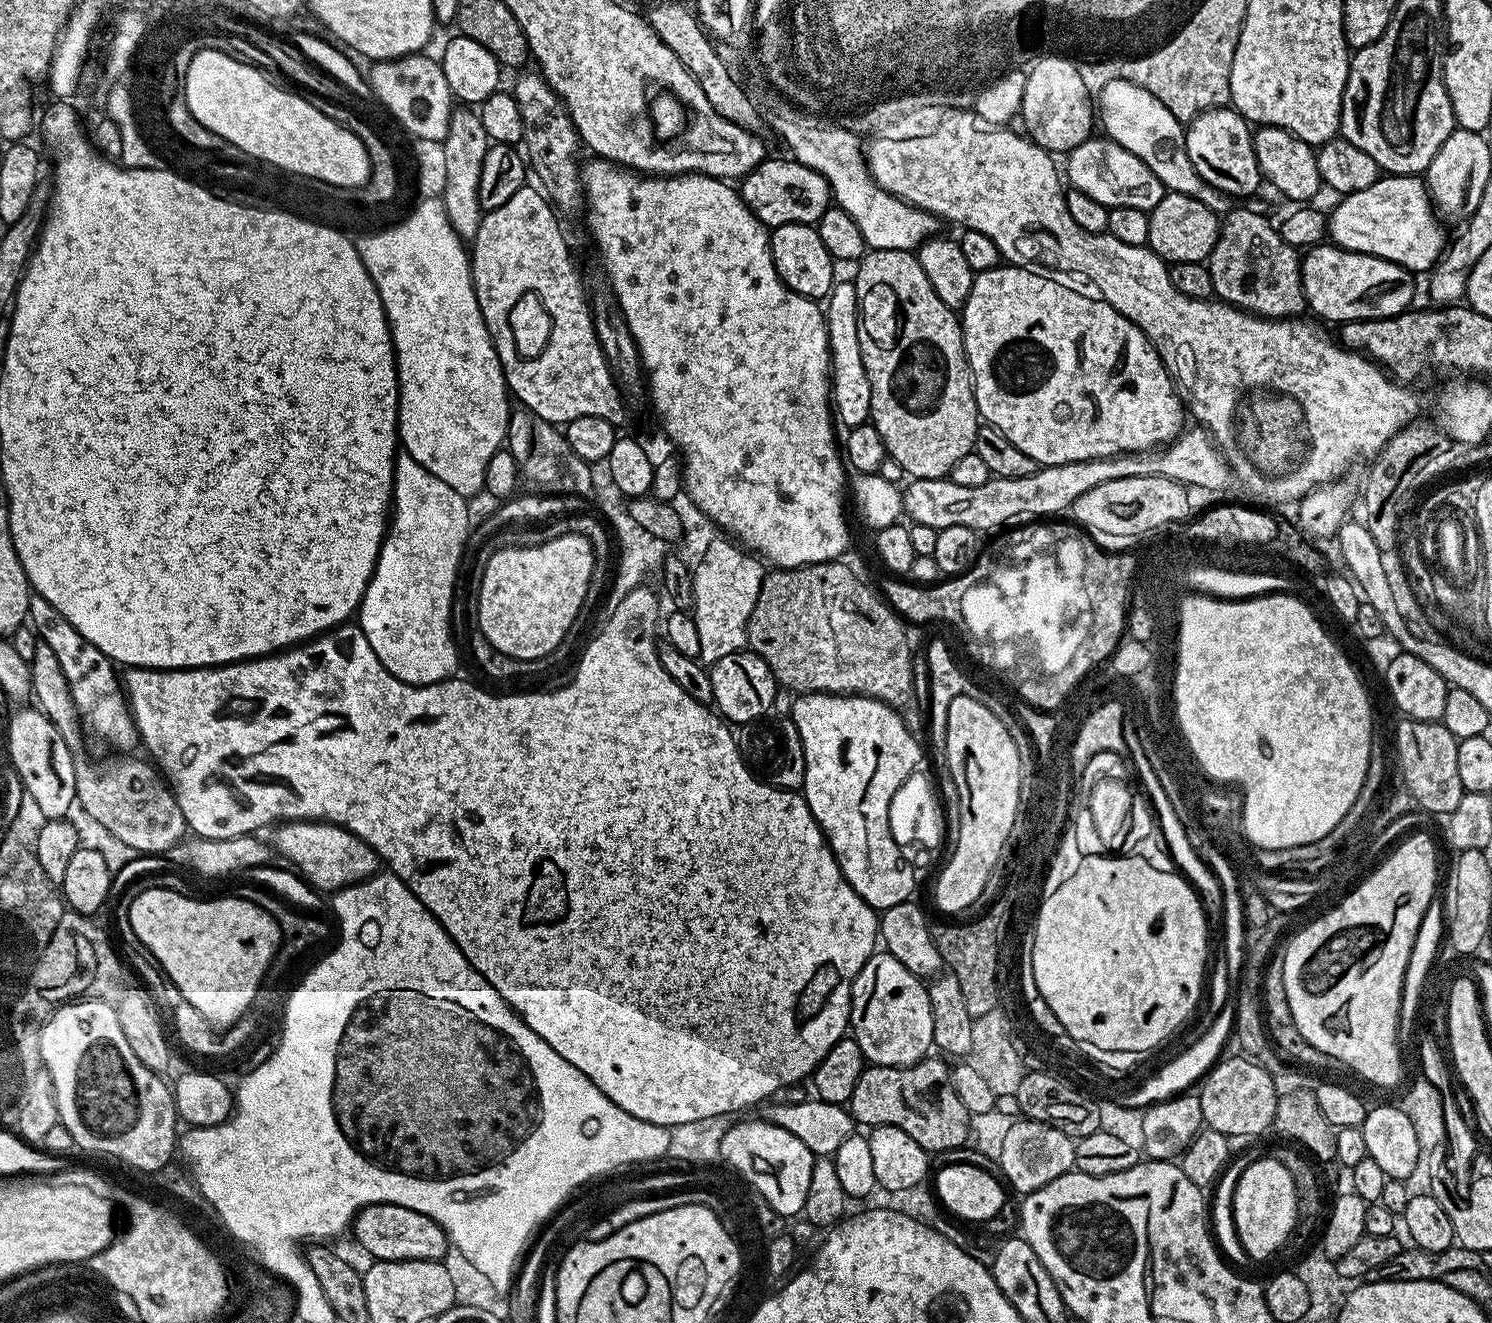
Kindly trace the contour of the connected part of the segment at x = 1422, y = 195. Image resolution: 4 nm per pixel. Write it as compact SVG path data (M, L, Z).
M1384 174L1381 175L1378 182L1374 182L1374 186L1366 186L1366 190L1349 192L1341 200L1344 201L1333 210L1332 216L1330 212L1326 220L1327 235L1336 247L1389 260L1413 274L1431 273L1433 268L1440 263L1441 257L1446 251L1445 225L1438 217L1428 189L1425 187L1425 181L1419 175L1393 176Z

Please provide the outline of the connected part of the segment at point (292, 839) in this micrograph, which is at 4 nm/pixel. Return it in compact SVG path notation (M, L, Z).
M290 820L279 825L274 848L289 860L287 863L298 870L313 888L328 894L363 882L375 875L382 861L371 846L362 842L345 828L336 824L326 824L318 820Z

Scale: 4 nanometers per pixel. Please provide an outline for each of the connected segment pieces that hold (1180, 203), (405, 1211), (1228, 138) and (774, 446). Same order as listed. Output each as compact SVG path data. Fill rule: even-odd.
M1165 191L1162 202L1148 213L1150 238L1147 247L1157 252L1169 265L1178 262L1204 262L1220 237L1221 217L1210 206L1181 192Z
M371 1204L361 1208L356 1214L356 1219L350 1225L351 1235L356 1235L356 1240L372 1255L373 1261L377 1260L438 1260L443 1261L444 1255L450 1247L448 1235L434 1222L434 1218L426 1218L426 1214L418 1214L418 1210L410 1210L406 1206L397 1204Z
M1231 106L1211 108L1209 112L1198 114L1187 121L1184 137L1186 150L1190 154L1190 162L1194 162L1194 170L1210 186L1219 192L1225 192L1230 198L1236 196L1252 196L1262 185L1260 167L1254 154L1252 138L1254 132L1247 120Z
M592 158L582 168L582 193L588 210L588 228L604 259L604 272L608 275L606 284L616 295L640 352L651 407L656 407L665 434L680 447L684 455L684 488L689 498L718 527L733 532L728 534L735 537L747 551L776 568L801 568L807 564L840 560L848 548L848 520L844 517L846 464L838 447L838 436L836 440L832 433L834 412L830 407L830 353L826 316L817 301L807 300L781 282L772 261L769 229L748 209L739 191L731 183L715 176L706 176L702 172L686 172L669 177L641 174L610 160Z

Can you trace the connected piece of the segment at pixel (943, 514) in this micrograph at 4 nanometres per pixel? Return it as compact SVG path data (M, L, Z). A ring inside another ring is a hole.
M1191 426L1183 429L1169 445L1157 454L1127 453L1106 459L1070 462L1069 464L1050 464L1037 467L1034 474L1026 478L1002 478L997 476L982 486L958 486L950 478L915 478L907 481L903 489L903 515L909 516L912 524L942 529L946 526L970 526L978 533L987 534L1003 524L1027 526L1043 521L1046 516L1067 513L1072 504L1086 491L1100 486L1105 480L1128 477L1162 476L1168 477L1193 488L1204 490L1228 490L1235 487L1235 476L1225 463L1219 449L1203 427ZM1158 455L1158 456L1156 456ZM1104 468L1104 473L1102 473ZM908 488L908 489L907 489Z

